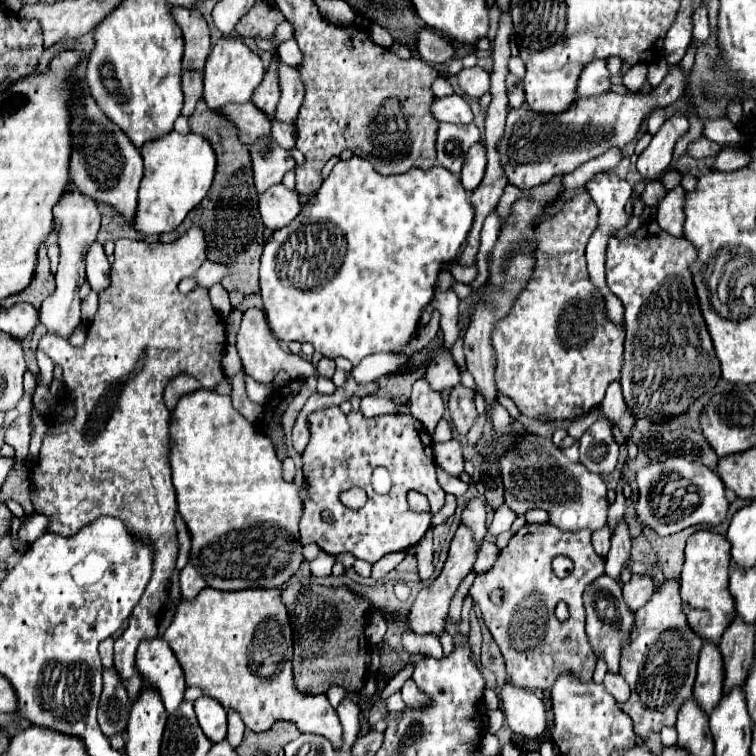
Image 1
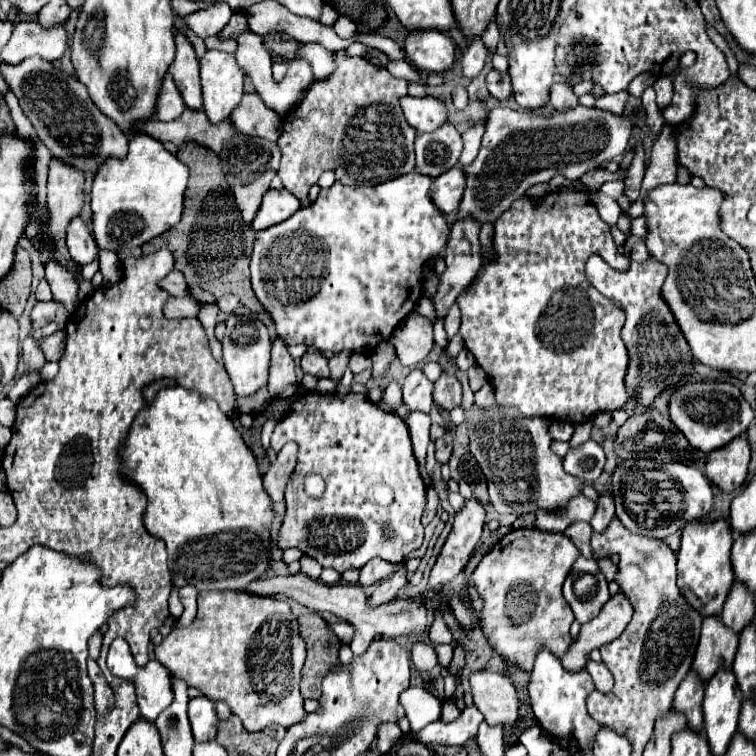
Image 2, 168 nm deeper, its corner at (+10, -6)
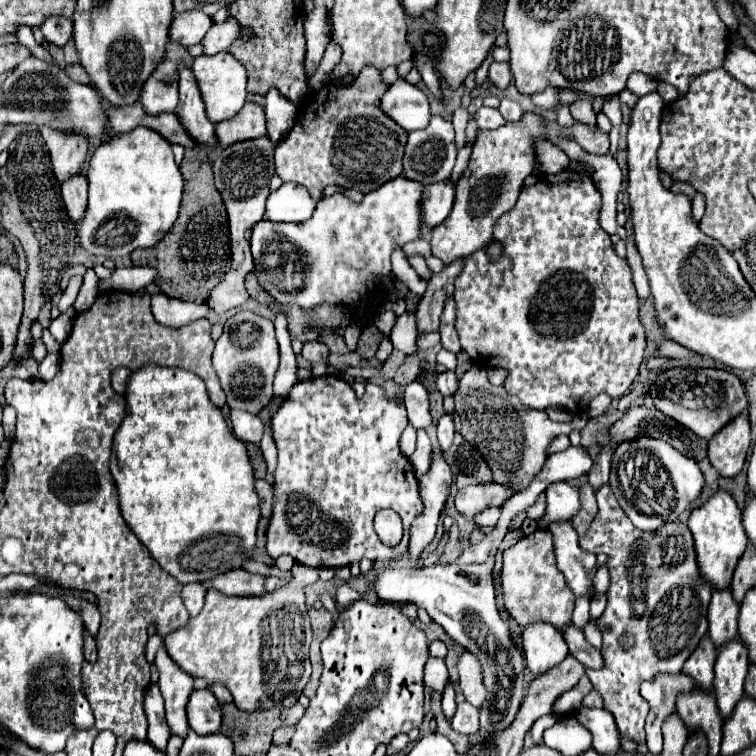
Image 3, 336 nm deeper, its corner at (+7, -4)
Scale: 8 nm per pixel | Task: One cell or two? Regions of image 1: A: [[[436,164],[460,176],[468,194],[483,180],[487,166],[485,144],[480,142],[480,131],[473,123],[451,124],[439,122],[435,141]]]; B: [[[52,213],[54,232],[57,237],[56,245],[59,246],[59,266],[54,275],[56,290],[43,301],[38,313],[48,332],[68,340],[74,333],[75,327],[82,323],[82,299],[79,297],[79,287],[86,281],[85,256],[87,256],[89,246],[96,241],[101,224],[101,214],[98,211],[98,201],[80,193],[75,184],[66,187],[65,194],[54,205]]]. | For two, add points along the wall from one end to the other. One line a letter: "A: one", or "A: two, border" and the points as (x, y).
A: two, border (479, 142), (473, 144), (466, 152), (459, 172), (460, 175)
B: one

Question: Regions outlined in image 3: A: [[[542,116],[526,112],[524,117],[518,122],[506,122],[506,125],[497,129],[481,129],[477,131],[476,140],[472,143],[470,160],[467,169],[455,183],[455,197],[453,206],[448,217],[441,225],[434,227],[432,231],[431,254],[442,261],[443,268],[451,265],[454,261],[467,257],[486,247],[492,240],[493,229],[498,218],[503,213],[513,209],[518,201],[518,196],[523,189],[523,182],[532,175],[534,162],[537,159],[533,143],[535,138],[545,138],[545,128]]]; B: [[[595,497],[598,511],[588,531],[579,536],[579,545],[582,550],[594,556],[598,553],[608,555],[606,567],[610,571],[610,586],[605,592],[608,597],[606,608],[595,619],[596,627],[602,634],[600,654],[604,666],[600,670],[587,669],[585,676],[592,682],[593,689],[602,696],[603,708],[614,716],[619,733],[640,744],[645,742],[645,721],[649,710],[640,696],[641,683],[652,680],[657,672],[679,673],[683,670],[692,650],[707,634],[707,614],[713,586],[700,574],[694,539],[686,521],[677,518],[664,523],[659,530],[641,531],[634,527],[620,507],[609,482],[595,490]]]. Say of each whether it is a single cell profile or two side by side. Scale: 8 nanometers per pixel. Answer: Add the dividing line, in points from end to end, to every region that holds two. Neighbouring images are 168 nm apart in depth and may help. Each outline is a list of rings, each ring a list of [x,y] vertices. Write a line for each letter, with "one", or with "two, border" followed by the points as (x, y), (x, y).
A: one
B: one

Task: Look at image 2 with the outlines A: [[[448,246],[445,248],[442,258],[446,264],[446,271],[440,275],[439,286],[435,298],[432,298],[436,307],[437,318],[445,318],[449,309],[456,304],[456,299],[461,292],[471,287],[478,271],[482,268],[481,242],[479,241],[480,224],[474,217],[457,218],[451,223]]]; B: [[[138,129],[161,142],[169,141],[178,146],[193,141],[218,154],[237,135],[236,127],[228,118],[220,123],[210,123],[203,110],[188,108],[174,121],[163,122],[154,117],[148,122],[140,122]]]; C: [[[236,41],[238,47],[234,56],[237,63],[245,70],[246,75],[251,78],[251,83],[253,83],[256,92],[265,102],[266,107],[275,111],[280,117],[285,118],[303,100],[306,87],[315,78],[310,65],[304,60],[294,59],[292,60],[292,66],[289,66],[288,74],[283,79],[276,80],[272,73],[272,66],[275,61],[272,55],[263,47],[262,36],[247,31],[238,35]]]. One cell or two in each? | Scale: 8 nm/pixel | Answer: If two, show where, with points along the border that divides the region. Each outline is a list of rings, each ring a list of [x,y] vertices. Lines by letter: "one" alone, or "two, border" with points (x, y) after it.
A: one
B: one
C: one

